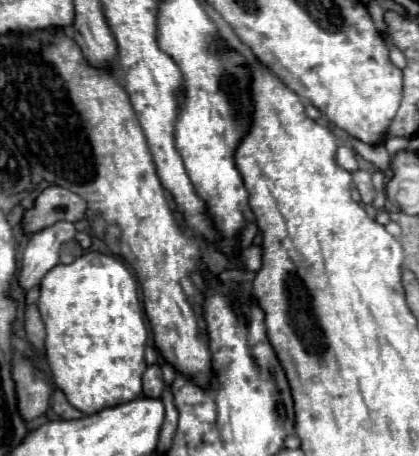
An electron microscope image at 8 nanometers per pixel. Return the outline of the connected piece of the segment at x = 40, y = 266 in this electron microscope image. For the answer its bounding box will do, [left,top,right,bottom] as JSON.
[19,220,77,290]

